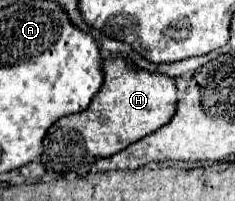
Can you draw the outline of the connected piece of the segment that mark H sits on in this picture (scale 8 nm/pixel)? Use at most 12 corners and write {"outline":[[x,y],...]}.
{"outline":[[102,62],[90,106],[56,120],[40,162],[68,176],[170,122],[174,78]]}

